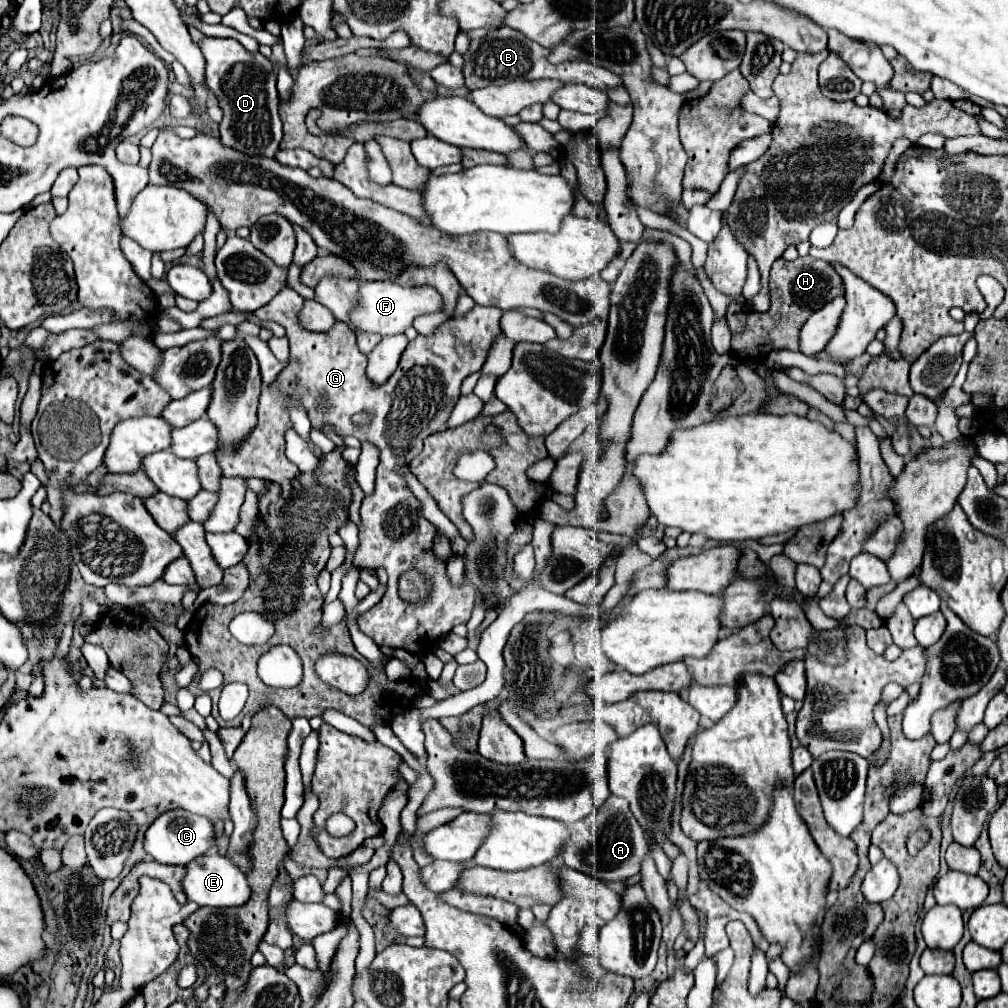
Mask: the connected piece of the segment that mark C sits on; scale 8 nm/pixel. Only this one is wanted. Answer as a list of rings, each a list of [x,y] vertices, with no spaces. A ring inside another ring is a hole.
[[[174,809],[162,813],[146,831],[144,851],[158,863],[164,865],[188,865],[192,859],[204,855],[214,845],[214,827],[206,817]]]

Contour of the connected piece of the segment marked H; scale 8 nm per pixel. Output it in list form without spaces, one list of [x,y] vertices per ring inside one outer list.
[[[798,257],[796,261],[788,263],[784,259],[778,259],[770,271],[770,295],[772,295],[772,307],[768,313],[756,313],[752,311],[748,315],[748,323],[742,335],[732,337],[732,351],[740,359],[760,359],[768,355],[772,349],[790,349],[798,351],[798,333],[800,327],[806,323],[806,319],[826,303],[830,303],[834,297],[844,295],[844,285],[840,275],[834,271],[834,267],[826,261],[808,257]]]

